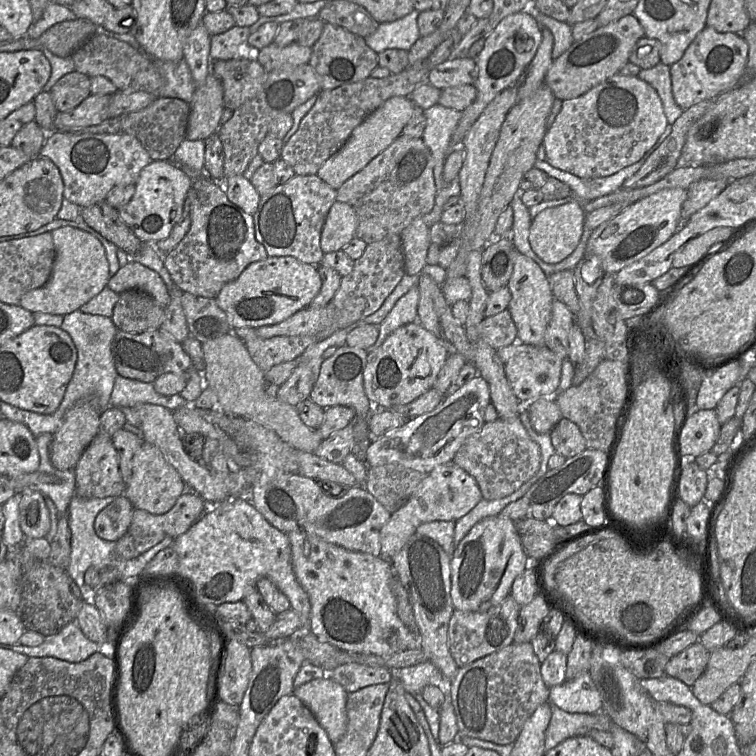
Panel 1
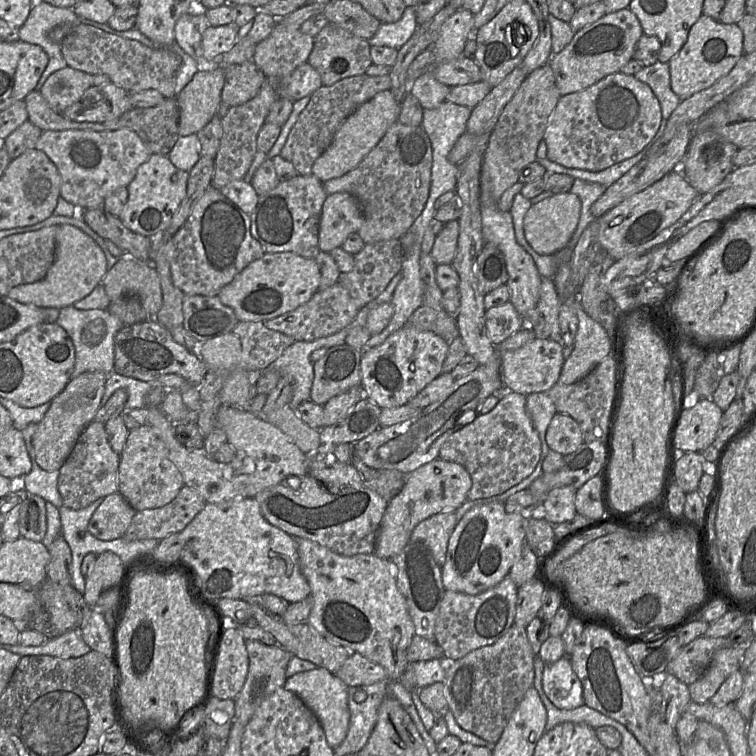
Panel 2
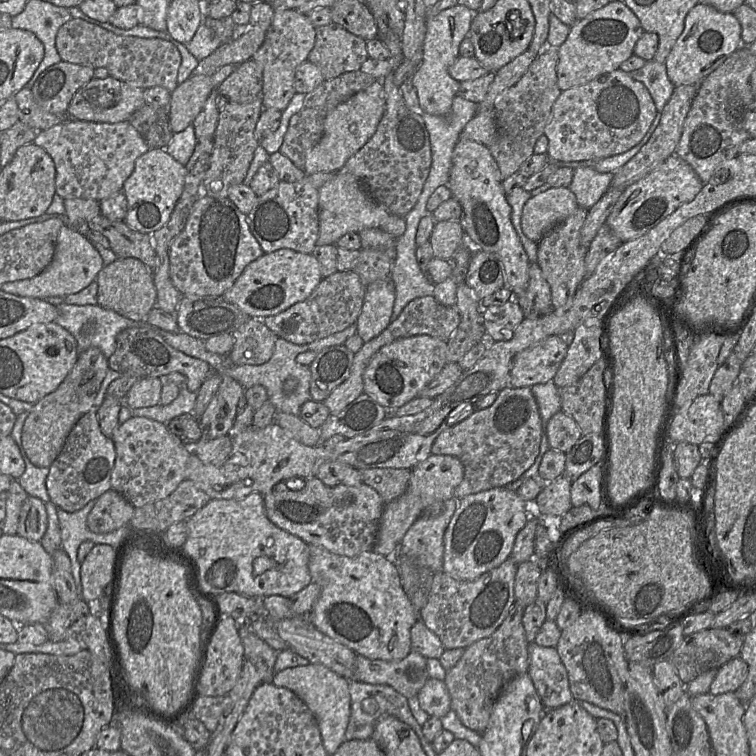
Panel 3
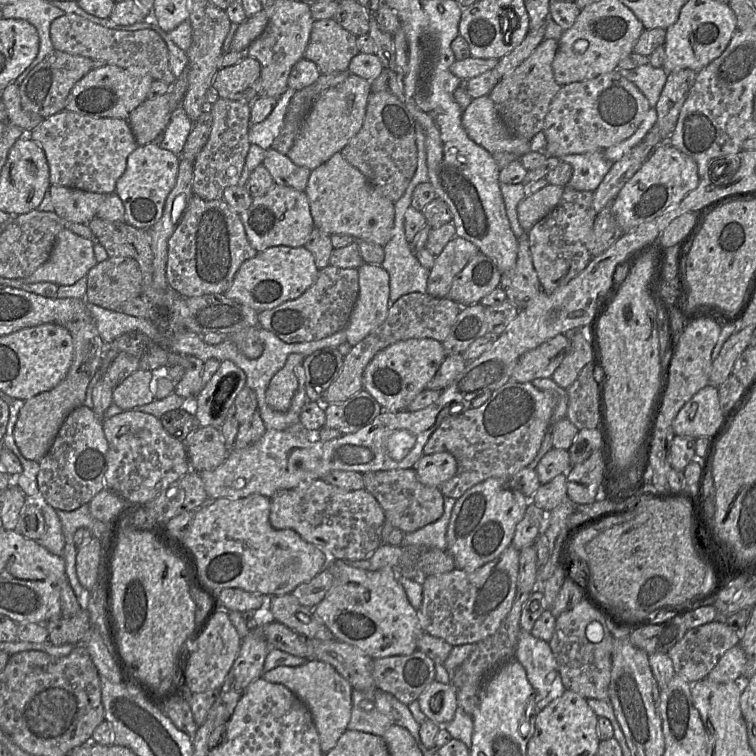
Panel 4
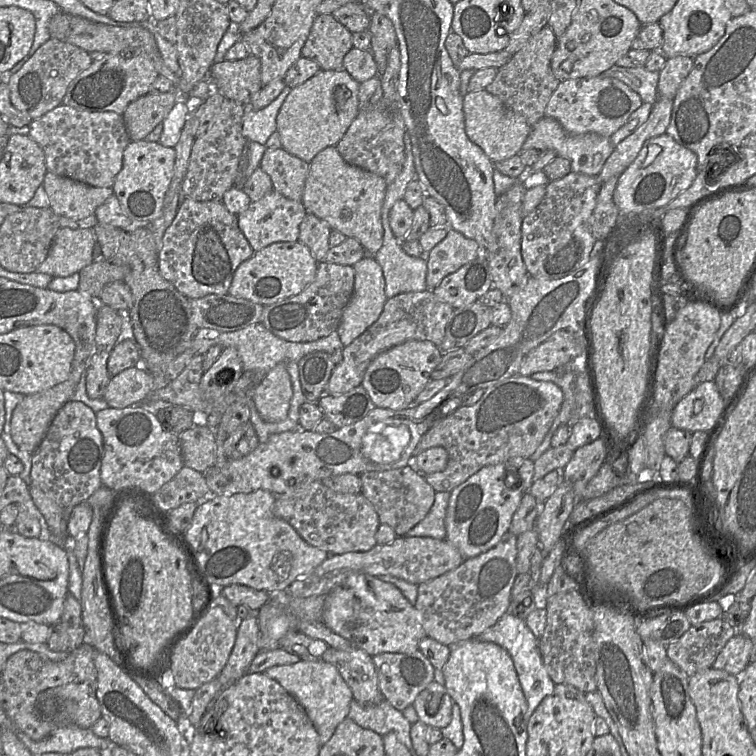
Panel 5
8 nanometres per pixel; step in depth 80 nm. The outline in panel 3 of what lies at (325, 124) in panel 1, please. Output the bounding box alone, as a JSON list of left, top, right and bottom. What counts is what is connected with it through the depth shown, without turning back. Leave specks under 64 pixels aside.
[279,71,381,170]

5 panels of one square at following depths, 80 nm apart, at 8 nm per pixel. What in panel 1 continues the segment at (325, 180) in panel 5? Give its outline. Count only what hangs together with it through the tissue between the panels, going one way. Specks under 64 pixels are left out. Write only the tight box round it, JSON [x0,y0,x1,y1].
[321,201,357,253]

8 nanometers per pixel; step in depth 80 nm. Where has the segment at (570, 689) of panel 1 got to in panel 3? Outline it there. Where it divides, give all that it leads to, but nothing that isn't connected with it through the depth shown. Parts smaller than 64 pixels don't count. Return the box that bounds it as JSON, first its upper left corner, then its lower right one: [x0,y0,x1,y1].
[528,642,574,709]

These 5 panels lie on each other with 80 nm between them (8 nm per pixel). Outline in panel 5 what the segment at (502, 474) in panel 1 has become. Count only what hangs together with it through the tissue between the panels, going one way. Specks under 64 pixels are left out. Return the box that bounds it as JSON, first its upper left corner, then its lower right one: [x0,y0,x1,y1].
[414,375,563,492]

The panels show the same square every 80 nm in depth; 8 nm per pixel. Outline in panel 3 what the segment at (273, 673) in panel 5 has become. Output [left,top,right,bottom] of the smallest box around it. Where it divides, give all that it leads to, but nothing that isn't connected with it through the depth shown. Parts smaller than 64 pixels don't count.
[272,663,350,754]

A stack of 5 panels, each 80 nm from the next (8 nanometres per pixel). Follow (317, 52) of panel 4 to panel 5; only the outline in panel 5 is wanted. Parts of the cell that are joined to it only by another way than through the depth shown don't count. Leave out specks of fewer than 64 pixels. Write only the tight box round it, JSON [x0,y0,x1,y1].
[301,14,352,70]

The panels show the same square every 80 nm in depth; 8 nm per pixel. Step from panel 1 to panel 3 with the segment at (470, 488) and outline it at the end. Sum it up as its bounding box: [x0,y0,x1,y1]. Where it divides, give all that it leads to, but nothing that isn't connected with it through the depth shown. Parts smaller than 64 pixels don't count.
[373,455,464,558]

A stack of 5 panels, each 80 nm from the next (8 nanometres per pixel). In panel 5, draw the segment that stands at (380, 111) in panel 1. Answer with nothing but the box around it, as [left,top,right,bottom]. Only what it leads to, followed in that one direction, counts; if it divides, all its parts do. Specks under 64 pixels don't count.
[276,70,360,162]

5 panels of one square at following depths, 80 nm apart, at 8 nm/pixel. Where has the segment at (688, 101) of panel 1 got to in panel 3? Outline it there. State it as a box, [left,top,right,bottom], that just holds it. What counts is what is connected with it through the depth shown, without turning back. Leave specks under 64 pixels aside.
[666,3,742,86]

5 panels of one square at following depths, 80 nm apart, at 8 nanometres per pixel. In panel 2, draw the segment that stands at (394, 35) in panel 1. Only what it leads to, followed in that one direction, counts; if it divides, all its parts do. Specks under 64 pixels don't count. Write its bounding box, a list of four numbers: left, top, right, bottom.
[368,7,418,48]

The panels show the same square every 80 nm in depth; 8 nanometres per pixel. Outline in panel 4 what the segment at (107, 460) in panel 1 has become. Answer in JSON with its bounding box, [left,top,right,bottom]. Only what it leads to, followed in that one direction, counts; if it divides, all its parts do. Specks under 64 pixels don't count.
[37,405,108,511]

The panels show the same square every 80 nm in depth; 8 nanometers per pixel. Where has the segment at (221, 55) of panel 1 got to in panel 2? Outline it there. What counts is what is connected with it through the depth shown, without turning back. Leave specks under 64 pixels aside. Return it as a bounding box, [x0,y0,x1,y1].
[199,24,239,62]

